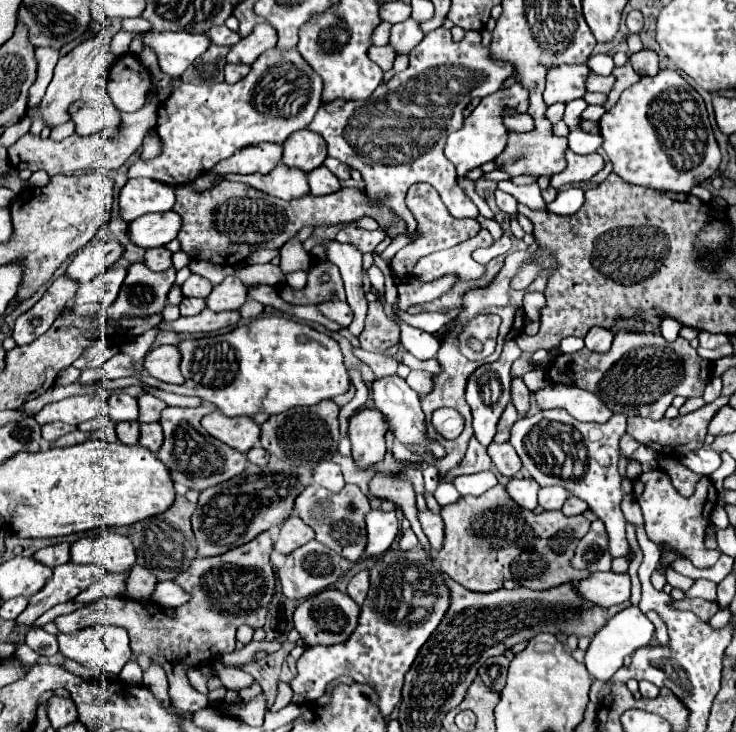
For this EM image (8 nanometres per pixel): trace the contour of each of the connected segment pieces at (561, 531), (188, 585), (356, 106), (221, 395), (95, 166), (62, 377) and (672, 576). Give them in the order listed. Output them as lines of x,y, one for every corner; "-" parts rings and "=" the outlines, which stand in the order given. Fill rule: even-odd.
496,485
486,491
482,497
460,497
452,505
442,507
442,521
444,521
444,545
436,555
440,569
452,577
456,583
470,591
498,591
502,589
506,579
514,579
518,585
528,589
552,589
564,583
580,581
588,577
588,571
578,571
570,567
570,559
578,541
588,533
590,521
584,515
566,517
562,511
544,511
534,513
528,509
520,509
510,497
504,485
=
262,533
248,545
236,547
220,557
194,559
188,571
180,573
174,581
192,593
192,599
176,609
176,617
168,617
156,605
148,607
128,597
104,597
92,605
82,605
74,613
54,619
58,631
74,633
98,623
112,623
124,627
130,635
132,653
144,653
152,663
162,665
170,681
172,705
194,713
208,705
208,697
196,693
186,677
186,669
196,663
216,659
218,655
232,653
236,643
236,629
240,625
262,627
266,623
268,603
274,595
274,571
270,565
270,535
=
440,27
430,31
418,47
412,49
406,71
396,73
388,83
382,83
368,99
336,99
324,103
308,127
324,137
330,157
362,173
368,199
388,205
406,221
408,231
416,229
416,219
406,207
404,197
414,183
430,183
440,193
452,217
476,217
476,205
458,185
456,169
444,155
444,141
448,133
460,129
464,121
462,111
474,97
486,97
488,93
498,91
512,75
514,65
490,59
490,49
482,45
480,33
466,33
466,37
456,43
452,41
450,31
-
382,113
402,113
400,123
404,123
404,127
400,125
400,129
406,129
408,133
384,129
382,135
=
259,316
232,333
186,339
178,347
186,383
156,385
170,393
196,395
210,401
228,417
252,417
260,409
268,415
278,415
292,407
318,405
350,389
350,377
338,343
326,333
284,316
=
152,95
148,97
146,105
134,113
122,113
120,133
116,137
102,137
102,133
94,133
88,137
72,135
64,141
52,141
42,139
40,135
26,133
22,135
14,145
8,147
8,161
16,169
30,169
30,171
46,171
50,177
54,175
70,175
76,171
96,171
96,173
108,173
112,169
118,169
126,163
126,159
142,145
142,139
148,129
156,127
156,109
160,101
=
68,367
68,369
64,369
64,371
58,375
56,383
58,383
58,385
70,385
70,383
74,383
78,377
80,377
80,371
74,369
74,367
=
660,565
660,569
664,571
664,575
666,575
666,579
668,579
668,583
672,585
672,587
676,587
676,589
682,589
682,591
688,591
692,585
694,585
694,579
692,577
684,577
684,575
680,575
680,573
676,573
674,569
670,569
670,567
662,567

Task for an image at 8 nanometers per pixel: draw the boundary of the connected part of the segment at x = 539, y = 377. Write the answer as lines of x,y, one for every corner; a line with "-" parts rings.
540,369
526,373
522,379
524,379
526,387
528,387
532,393
534,393
534,391
540,391
540,389
544,389
544,387
548,387
548,385
550,385
550,383
548,383
546,373
544,373
544,371
540,371

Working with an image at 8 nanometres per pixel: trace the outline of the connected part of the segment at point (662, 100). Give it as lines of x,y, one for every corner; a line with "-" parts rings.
660,69
654,77
642,77
636,85
628,87
618,103
604,113
600,119
600,135
604,139
602,147
610,157
614,171
632,185
642,185
658,191
690,193
692,187
710,179
720,165
720,149
714,139
708,113
702,97
686,79
674,69

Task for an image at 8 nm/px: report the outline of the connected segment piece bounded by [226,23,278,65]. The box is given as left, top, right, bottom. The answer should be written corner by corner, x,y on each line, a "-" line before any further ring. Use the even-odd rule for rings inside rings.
260,23
254,27
254,31
240,39
234,47
230,47
226,59
228,63
248,63
252,65
266,49
272,49
276,47
276,31
272,29
272,25
268,23

